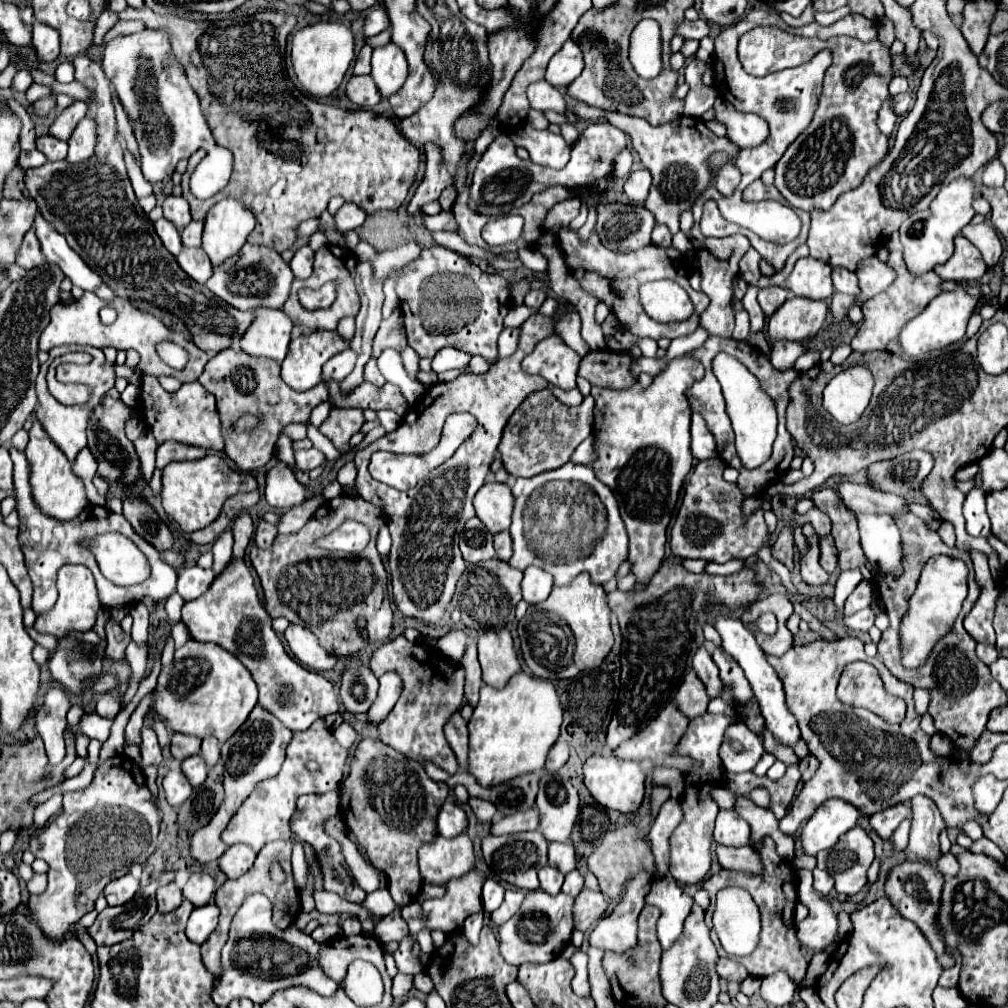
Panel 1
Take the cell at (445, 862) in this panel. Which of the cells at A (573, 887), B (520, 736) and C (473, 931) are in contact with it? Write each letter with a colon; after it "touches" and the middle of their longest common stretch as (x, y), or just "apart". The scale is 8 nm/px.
A: apart
B: apart
C: apart

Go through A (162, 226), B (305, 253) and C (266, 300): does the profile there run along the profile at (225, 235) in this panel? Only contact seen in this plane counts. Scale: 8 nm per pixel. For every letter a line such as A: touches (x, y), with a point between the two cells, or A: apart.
A: apart
B: apart
C: touches (230, 256)

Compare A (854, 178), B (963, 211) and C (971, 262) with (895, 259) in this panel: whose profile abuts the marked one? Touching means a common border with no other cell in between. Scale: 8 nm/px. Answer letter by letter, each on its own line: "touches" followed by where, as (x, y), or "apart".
A: apart
B: touches (908, 268)
C: touches (937, 275)

